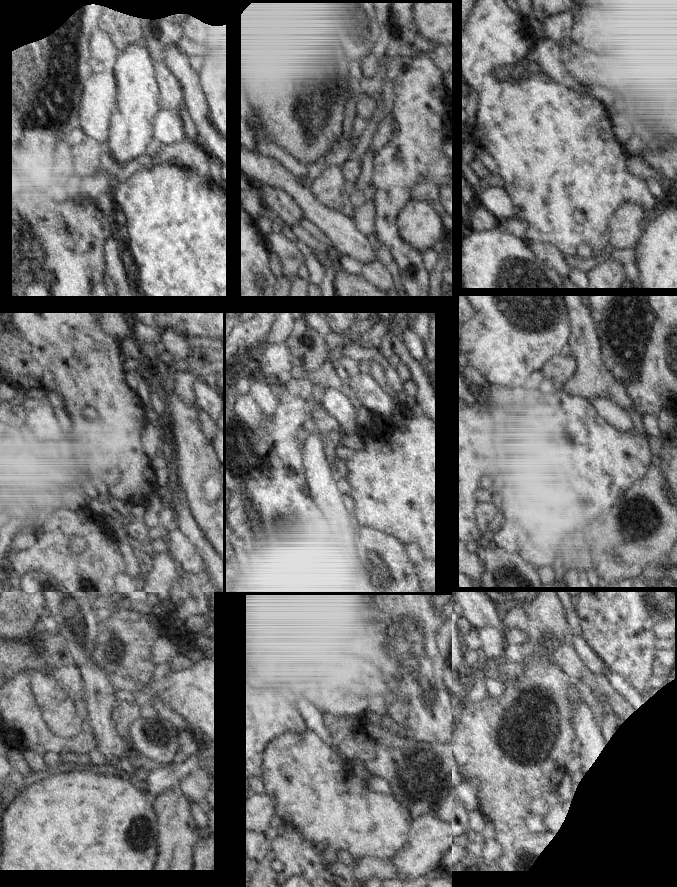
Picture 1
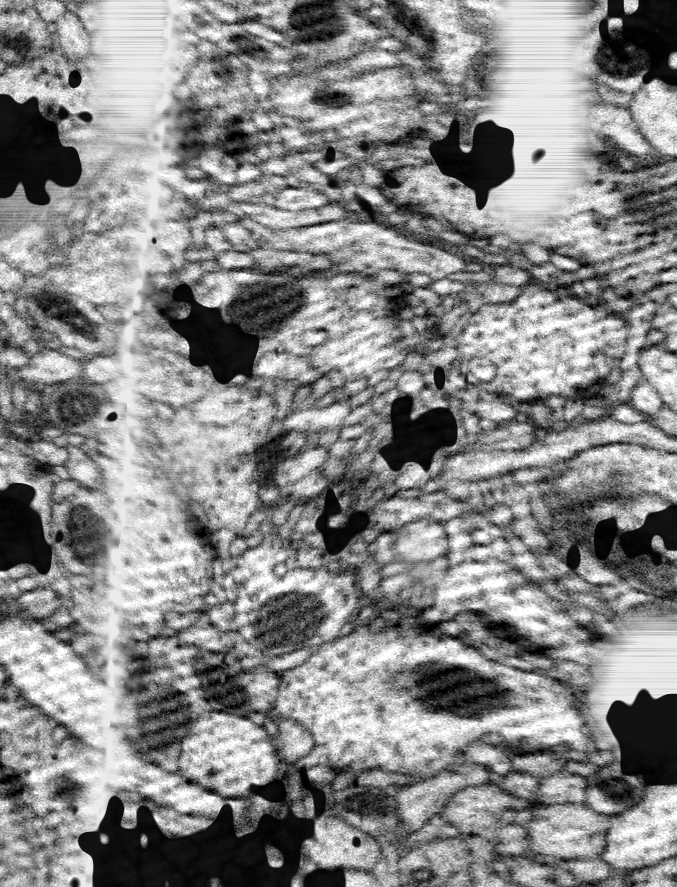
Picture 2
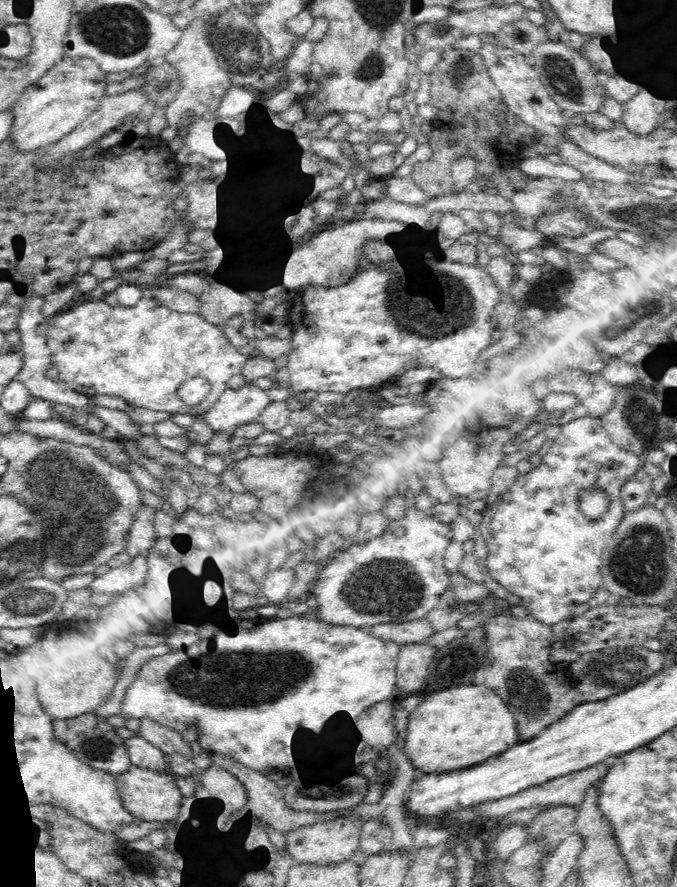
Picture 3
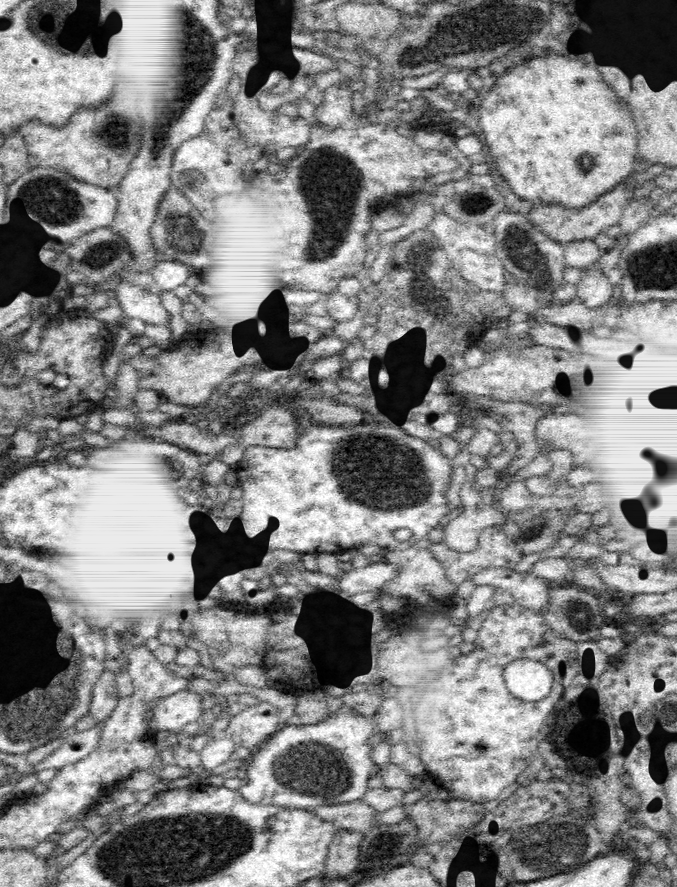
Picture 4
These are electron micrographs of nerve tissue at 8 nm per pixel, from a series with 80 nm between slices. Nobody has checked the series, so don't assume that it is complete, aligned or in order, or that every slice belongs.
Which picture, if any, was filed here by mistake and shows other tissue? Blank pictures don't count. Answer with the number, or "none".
none

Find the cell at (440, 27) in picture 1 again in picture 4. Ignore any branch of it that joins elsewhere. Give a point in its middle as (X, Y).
(2, 886)

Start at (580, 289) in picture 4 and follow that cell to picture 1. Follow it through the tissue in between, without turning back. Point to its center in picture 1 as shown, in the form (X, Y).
(259, 809)

